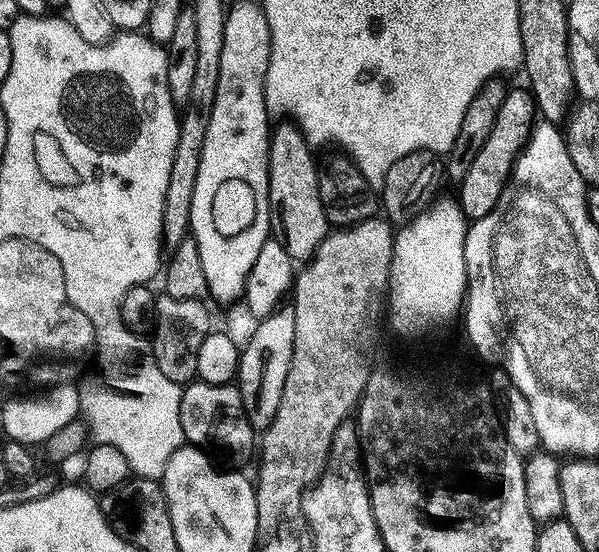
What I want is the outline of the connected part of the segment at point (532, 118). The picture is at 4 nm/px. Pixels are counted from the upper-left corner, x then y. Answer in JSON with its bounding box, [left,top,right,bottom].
[459,90,539,222]

